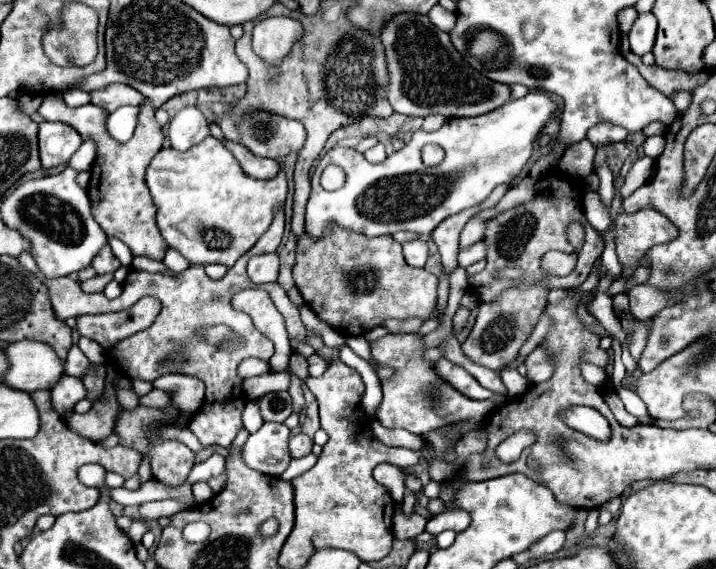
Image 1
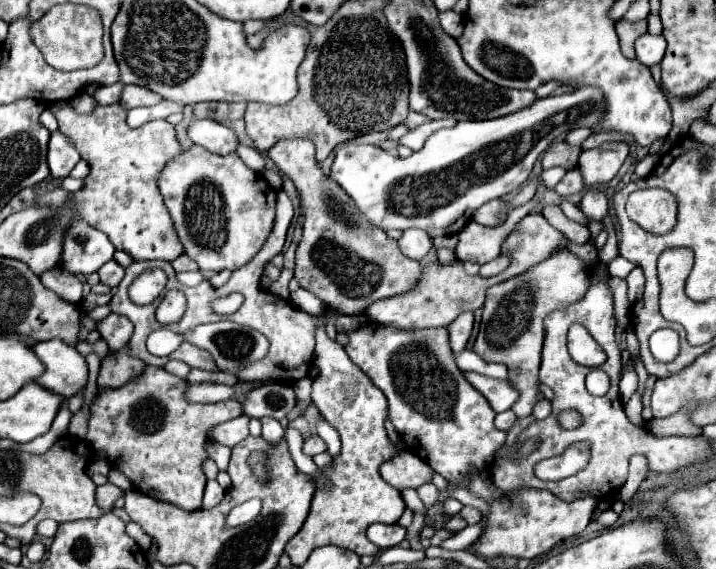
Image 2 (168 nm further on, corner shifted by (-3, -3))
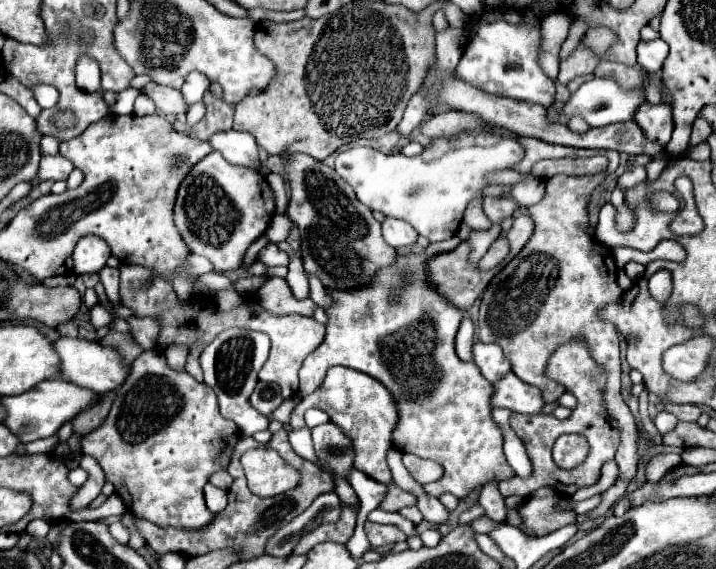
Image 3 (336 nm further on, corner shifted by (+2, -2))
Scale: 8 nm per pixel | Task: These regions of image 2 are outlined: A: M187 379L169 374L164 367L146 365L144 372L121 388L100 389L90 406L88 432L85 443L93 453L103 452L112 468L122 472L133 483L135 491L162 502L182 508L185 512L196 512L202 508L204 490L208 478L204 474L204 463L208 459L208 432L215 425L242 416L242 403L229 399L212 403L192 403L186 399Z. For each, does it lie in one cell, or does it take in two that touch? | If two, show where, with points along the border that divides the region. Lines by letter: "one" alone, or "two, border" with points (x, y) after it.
A: one

